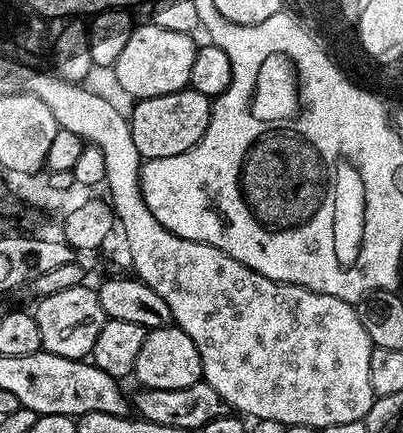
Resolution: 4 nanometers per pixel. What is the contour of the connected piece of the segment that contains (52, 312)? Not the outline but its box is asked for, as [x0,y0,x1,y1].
[32,285,106,359]

